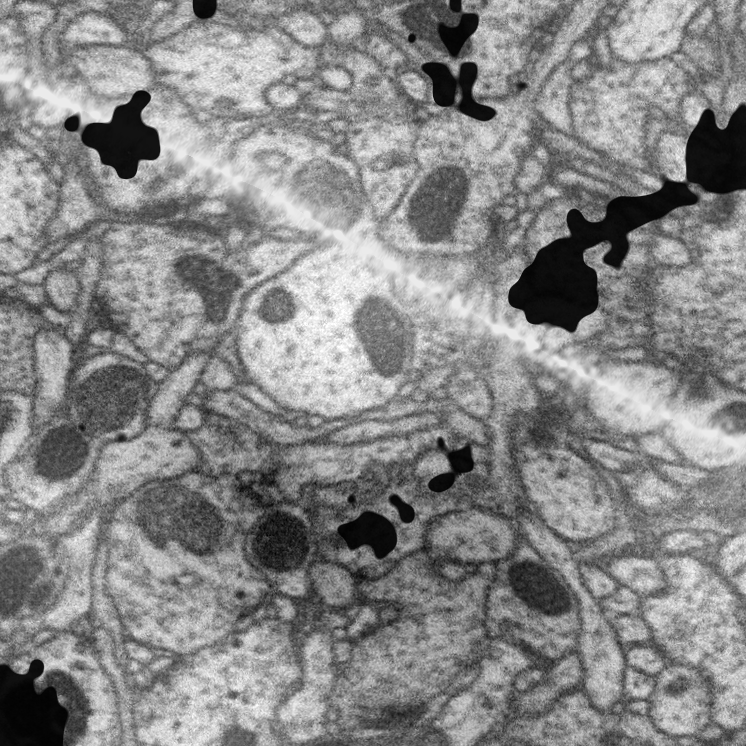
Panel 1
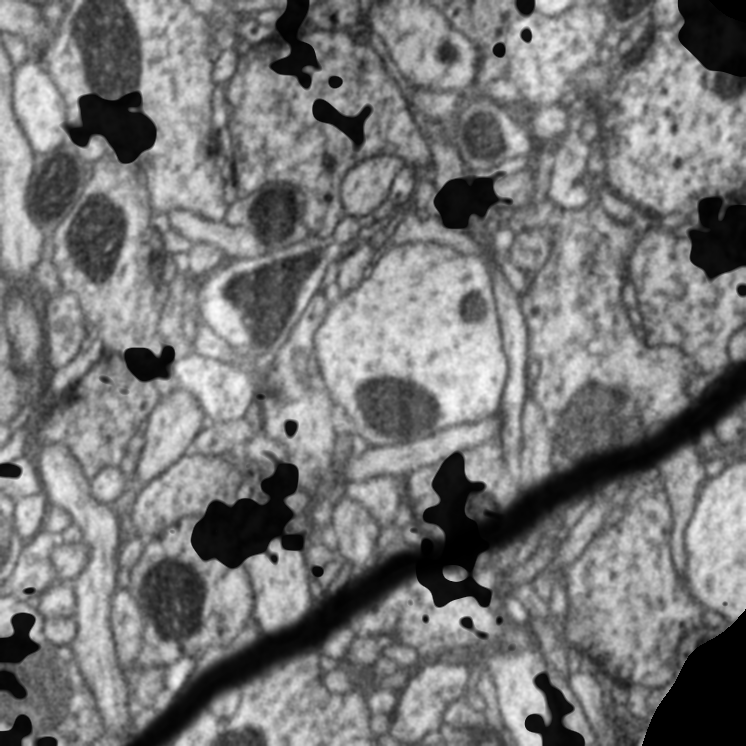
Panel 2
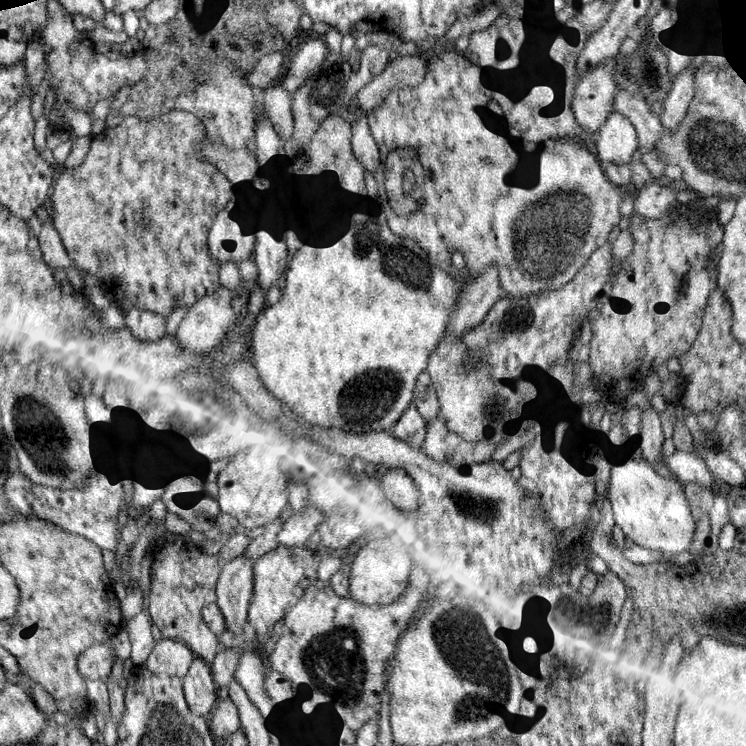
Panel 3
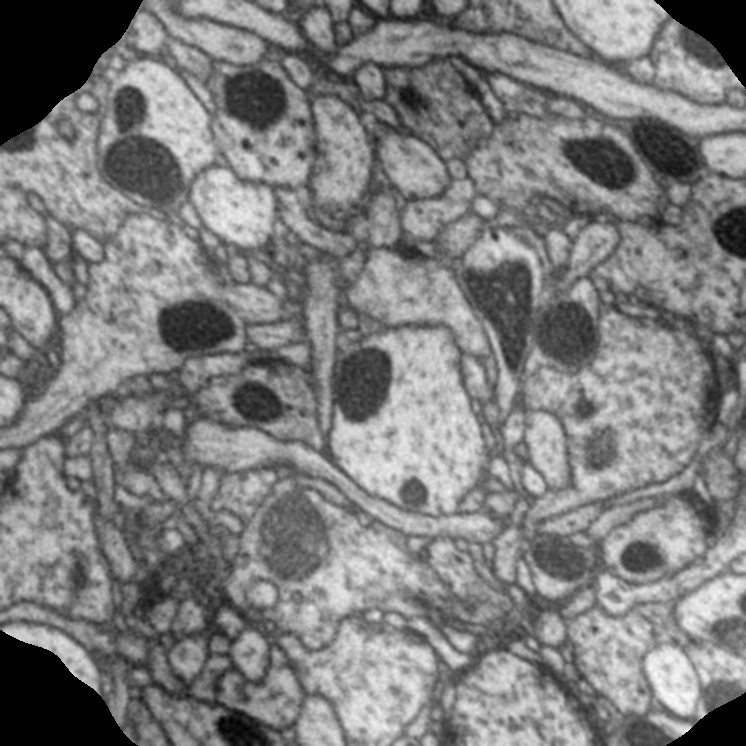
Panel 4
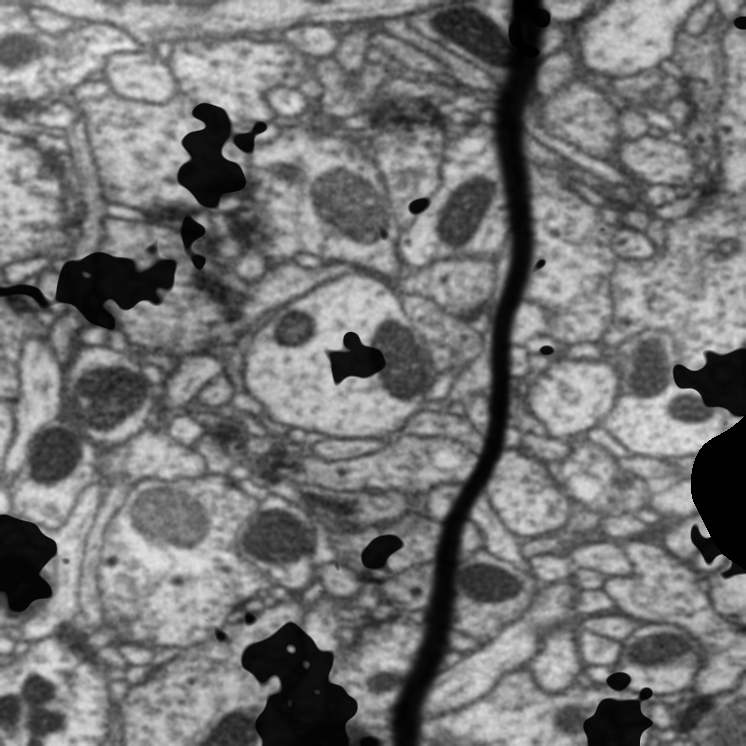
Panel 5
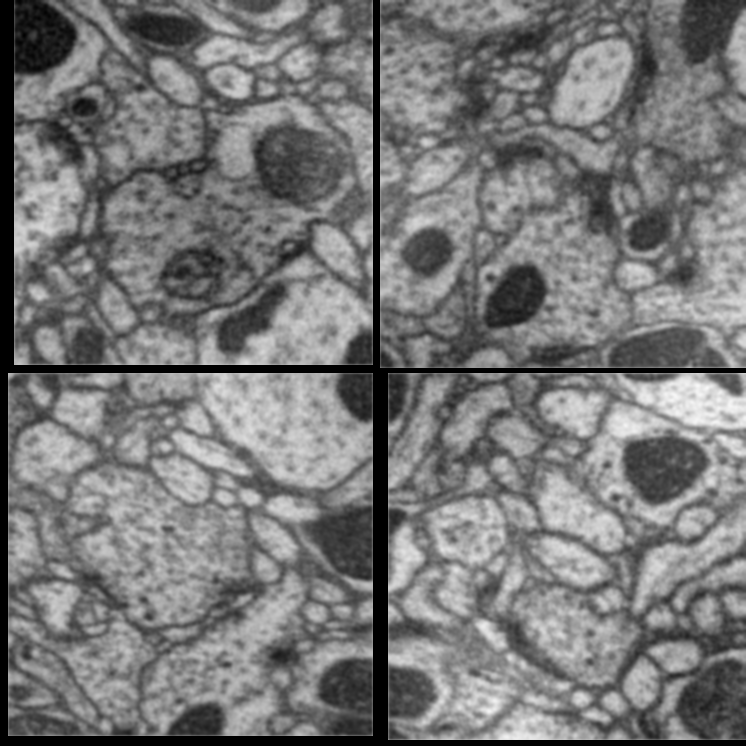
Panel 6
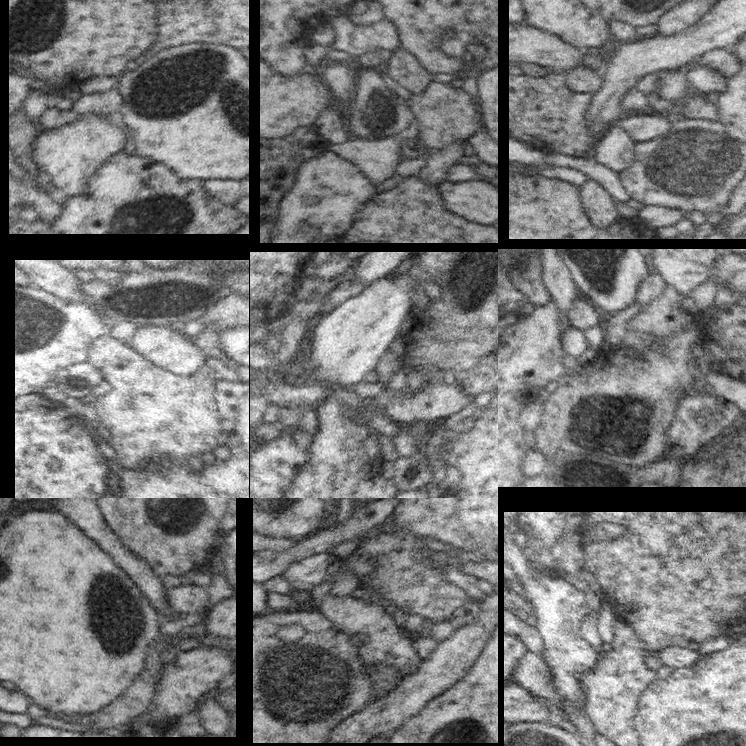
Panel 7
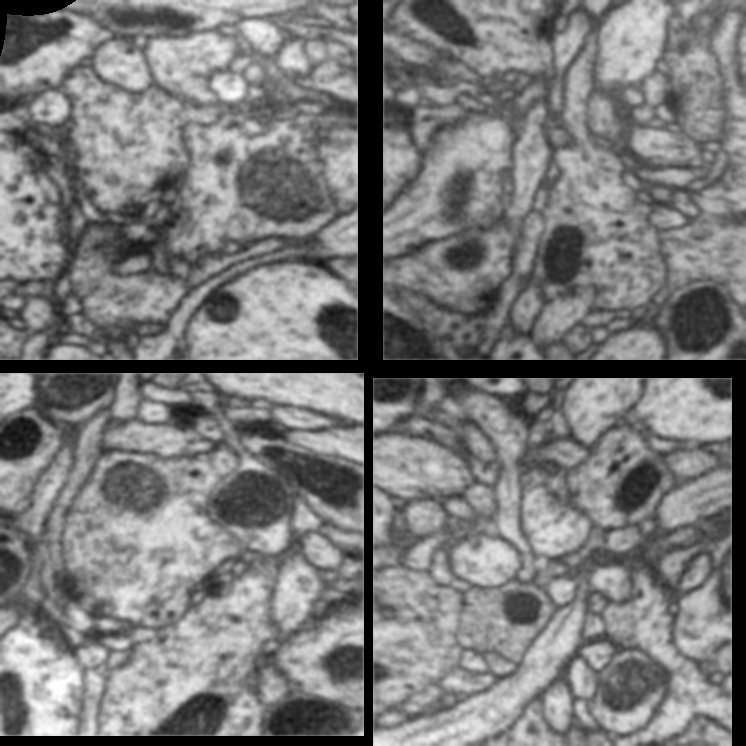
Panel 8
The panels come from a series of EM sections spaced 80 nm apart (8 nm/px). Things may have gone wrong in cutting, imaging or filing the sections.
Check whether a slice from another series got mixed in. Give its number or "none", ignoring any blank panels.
none

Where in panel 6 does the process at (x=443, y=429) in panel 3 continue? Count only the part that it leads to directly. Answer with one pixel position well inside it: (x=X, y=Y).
(x=450, y=322)

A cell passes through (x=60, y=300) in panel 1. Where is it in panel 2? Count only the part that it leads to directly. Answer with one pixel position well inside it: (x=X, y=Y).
(x=552, y=123)

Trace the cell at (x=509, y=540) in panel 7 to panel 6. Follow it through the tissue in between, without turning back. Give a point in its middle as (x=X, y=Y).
(x=54, y=598)

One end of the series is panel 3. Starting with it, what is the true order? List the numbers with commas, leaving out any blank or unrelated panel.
3, 6, 7, 2, 4, 8, 5, 1

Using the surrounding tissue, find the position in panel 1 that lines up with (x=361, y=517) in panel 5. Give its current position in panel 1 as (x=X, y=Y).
(x=353, y=510)

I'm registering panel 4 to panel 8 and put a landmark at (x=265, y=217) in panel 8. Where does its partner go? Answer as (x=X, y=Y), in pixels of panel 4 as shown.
(x=321, y=516)

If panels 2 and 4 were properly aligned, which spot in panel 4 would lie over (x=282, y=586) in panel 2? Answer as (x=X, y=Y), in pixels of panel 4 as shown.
(x=240, y=217)

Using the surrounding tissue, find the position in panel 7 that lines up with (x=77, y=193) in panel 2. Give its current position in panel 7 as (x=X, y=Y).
(x=584, y=456)

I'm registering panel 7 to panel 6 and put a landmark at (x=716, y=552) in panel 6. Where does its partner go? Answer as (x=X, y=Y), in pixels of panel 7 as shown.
(x=691, y=48)

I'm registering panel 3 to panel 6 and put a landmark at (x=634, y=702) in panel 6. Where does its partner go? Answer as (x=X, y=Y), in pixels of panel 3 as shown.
(x=151, y=658)

